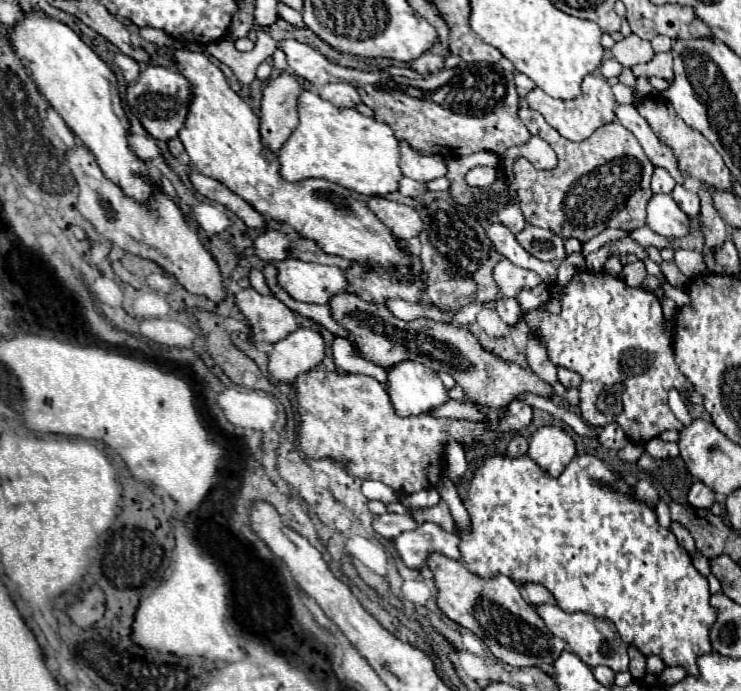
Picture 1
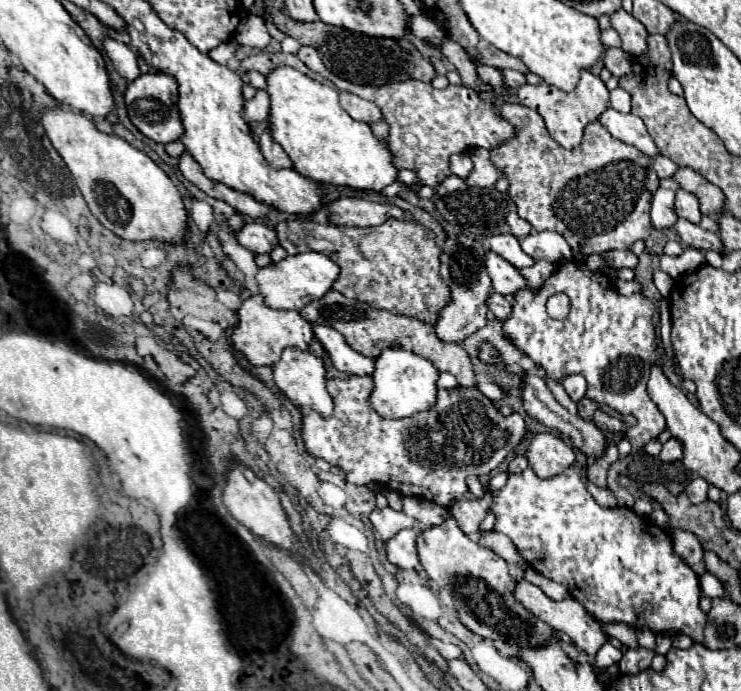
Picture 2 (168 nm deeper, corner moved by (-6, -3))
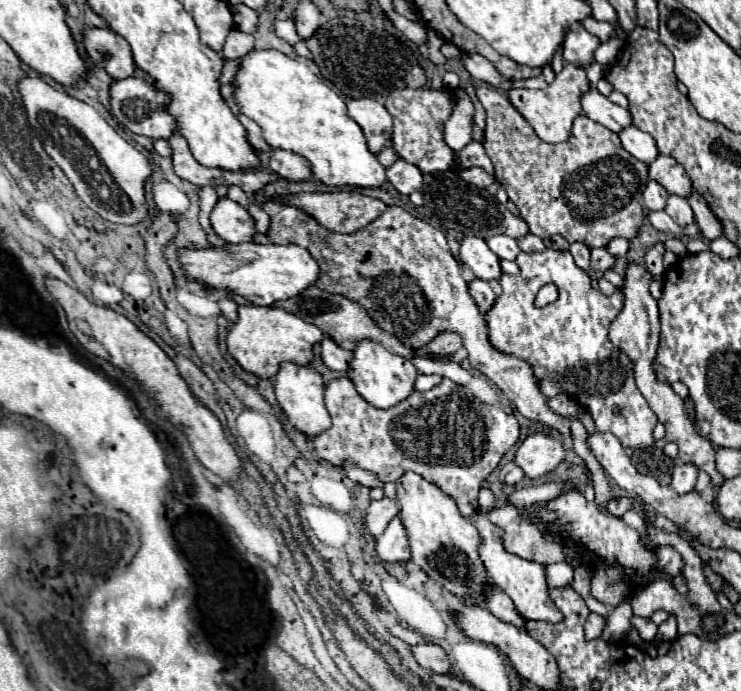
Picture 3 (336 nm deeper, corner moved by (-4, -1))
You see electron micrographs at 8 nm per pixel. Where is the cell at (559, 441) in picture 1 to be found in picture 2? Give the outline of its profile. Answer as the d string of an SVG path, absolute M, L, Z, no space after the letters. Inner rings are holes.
M549 432L537 434L531 440L525 456L529 460L529 466L539 478L557 476L575 462L573 446Z

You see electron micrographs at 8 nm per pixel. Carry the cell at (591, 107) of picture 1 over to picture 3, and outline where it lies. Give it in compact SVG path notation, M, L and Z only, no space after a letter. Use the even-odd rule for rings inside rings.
M567 64L547 88L543 88L543 90L509 90L509 100L529 120L529 124L535 128L535 132L541 140L545 140L549 144L561 144L561 142L567 142L571 128L573 128L573 120L583 112L581 96L585 92L589 92L589 88L591 88L591 84L589 84L585 68Z

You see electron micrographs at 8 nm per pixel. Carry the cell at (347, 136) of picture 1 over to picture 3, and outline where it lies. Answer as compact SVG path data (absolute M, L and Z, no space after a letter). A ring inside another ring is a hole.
M251 50L247 56L241 58L241 70L239 70L239 74L235 76L235 84L237 84L237 90L235 90L233 98L239 102L241 112L243 112L245 116L249 116L251 120L255 120L255 122L261 126L265 142L267 142L271 148L291 150L291 152L295 152L295 154L307 158L307 160L311 162L311 172L313 172L313 178L315 178L315 180L319 180L319 182L323 182L323 184L327 184L327 186L363 186L363 188L379 188L383 182L387 182L387 178L385 178L385 168L379 164L377 156L369 150L367 140L365 140L363 130L359 128L359 124L349 118L347 108L345 108L345 102L343 102L319 76L315 76L303 62L293 60L293 58L289 58L289 56L285 56L285 54L277 52L277 50Z

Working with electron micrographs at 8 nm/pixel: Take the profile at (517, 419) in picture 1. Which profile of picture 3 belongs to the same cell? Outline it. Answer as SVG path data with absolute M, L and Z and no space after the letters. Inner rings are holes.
M351 378L331 380L325 388L325 404L333 426L311 440L313 448L319 458L333 466L353 462L375 472L383 482L395 482L405 472L415 472L453 498L461 516L471 518L477 512L481 482L497 468L503 454L517 444L519 422L513 414L483 404L465 390L443 378L439 386L427 392L413 392L405 402L389 410L377 410L359 396Z

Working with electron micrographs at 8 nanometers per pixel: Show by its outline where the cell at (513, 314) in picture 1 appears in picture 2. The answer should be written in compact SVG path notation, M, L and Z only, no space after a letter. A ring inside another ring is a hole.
M497 292L489 294L487 298L487 308L493 312L495 318L499 320L505 320L509 314L511 314L511 302L505 298L505 296L499 296Z

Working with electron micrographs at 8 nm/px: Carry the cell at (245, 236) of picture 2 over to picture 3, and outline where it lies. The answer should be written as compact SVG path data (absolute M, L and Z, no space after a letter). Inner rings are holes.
M223 198L215 204L211 212L211 226L225 242L231 244L253 242L255 236L255 220L251 214L229 198Z

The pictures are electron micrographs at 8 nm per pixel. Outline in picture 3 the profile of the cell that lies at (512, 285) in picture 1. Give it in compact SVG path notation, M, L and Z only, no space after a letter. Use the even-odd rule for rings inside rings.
M467 236L461 242L461 260L475 272L477 278L481 280L499 280L501 276L501 266L499 266L499 258L495 252L489 250L489 246L485 244L485 240L475 238L475 236Z

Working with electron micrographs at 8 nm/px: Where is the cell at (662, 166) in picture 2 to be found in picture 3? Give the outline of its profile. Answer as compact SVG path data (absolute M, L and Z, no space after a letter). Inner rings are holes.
M637 128L623 130L623 132L619 134L619 138L621 138L623 148L625 148L631 156L635 156L637 160L641 160L641 162L645 162L645 164L651 164L651 162L659 156L659 148L657 148L655 140L653 140L649 134L637 130Z

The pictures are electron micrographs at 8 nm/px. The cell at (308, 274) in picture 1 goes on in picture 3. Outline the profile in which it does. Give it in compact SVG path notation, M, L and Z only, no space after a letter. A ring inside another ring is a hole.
M255 242L229 244L223 248L183 250L179 254L179 260L193 280L241 294L257 306L273 306L277 302L295 298L319 280L317 260L301 246L261 246Z

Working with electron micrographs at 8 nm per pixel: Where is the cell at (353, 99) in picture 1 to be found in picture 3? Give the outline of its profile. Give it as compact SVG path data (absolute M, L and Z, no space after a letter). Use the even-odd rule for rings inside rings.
M351 98L347 102L347 114L361 126L373 154L385 146L391 146L393 120L381 102L373 98Z

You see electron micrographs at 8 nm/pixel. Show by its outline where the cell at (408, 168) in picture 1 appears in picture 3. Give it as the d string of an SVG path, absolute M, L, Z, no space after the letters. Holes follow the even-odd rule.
M397 160L391 168L387 168L387 180L397 188L397 192L407 194L407 196L421 190L421 186L423 186L421 170L417 170L417 166L413 166L413 164L407 164L401 160Z

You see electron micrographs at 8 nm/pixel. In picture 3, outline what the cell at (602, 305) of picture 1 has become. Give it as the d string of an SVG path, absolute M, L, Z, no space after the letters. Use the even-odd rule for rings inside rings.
M545 248L543 252L521 252L517 266L521 268L517 276L501 274L499 284L503 292L487 312L491 344L501 352L525 360L533 368L547 398L559 392L573 396L591 412L597 430L615 434L625 448L653 446L657 416L635 384L633 362L623 350L613 346L607 336L611 322L623 310L623 290L617 288L611 296L595 290L589 274L577 268L567 250ZM549 282L559 288L559 298L545 308L537 308L535 296L539 288ZM615 408L619 408L619 414Z

